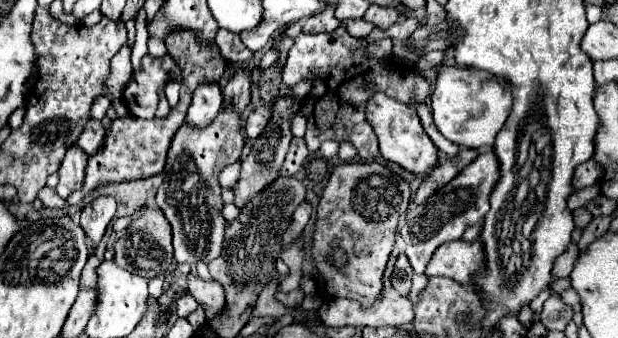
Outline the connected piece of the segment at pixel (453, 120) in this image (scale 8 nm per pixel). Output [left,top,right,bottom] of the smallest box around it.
[431,66,513,148]

